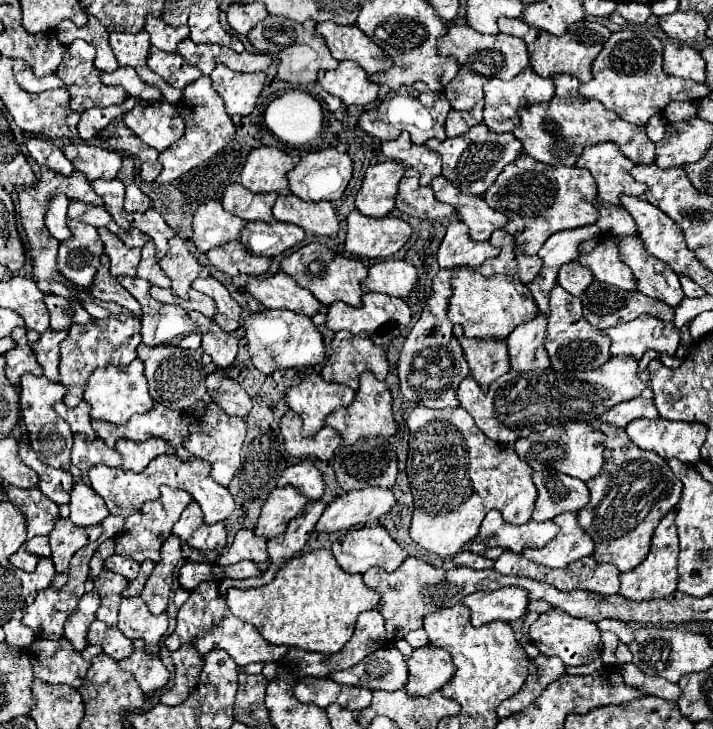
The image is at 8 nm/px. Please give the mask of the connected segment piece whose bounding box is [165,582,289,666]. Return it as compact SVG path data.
M217 582L213 584L199 584L189 600L179 608L177 612L177 626L173 630L171 636L167 636L165 646L167 650L177 650L183 644L191 644L199 654L207 654L213 648L221 648L225 650L235 662L237 666L247 666L253 662L275 662L281 660L287 654L287 646L275 646L269 644L255 626L235 618L225 600L221 600L221 596L217 596Z

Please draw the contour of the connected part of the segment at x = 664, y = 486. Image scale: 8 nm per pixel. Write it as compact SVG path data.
M593 420L591 424L607 436L605 462L603 472L587 482L591 500L577 512L577 522L595 542L593 558L597 562L611 562L619 572L627 572L647 558L651 534L657 528L659 518L679 502L681 482L663 458L637 448L623 428L603 424L601 420Z

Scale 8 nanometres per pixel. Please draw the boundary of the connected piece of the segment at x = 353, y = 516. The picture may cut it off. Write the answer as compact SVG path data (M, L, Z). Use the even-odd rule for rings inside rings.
M387 488L351 490L339 498L335 498L327 506L323 516L315 524L313 532L331 534L337 530L347 530L353 526L371 524L381 514L389 512L389 508L393 504L395 504L395 498Z

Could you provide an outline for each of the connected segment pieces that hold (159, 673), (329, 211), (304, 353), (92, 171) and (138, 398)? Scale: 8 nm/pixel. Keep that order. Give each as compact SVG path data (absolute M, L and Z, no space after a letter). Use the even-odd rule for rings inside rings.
M134 648L133 654L129 658L123 658L117 664L121 670L131 672L135 676L135 680L139 682L139 686L143 688L143 692L147 696L151 696L155 690L163 688L169 680L169 670L163 666L159 656L149 654L145 648Z
M293 194L279 196L273 206L273 216L279 222L291 222L315 236L335 236L339 222L329 202L305 202Z
M261 310L255 314L249 314L245 318L245 332L247 332L247 346L251 360L257 370L263 374L273 374L279 368L307 368L321 364L325 360L325 344L311 322L311 318L293 314L289 310Z
M67 144L63 148L63 154L71 160L75 170L85 174L89 182L97 178L111 180L121 168L121 154L107 150L107 148L99 148L99 146Z
M135 358L129 366L109 366L97 368L87 382L85 402L91 404L91 418L105 420L113 424L125 424L133 414L145 414L151 410L153 400L147 392L147 380L143 372L143 364Z

